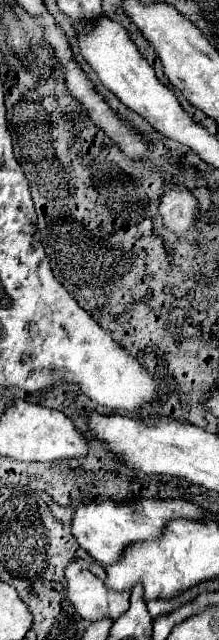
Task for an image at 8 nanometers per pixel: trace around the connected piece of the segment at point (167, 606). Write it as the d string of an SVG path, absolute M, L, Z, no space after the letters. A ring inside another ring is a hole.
M176 598L174 600L152 600L148 604L148 612L152 616L152 620L156 620L158 616L166 616L166 612L174 612L176 610Z

